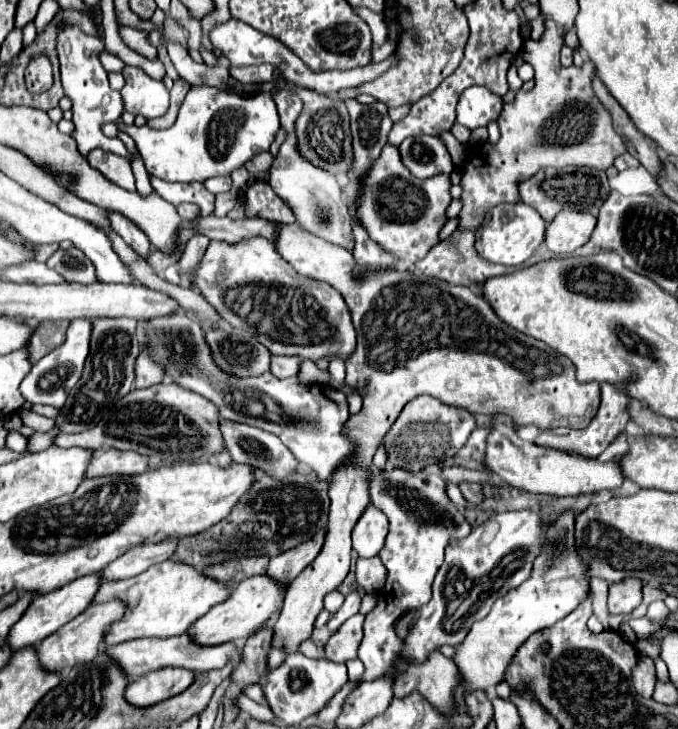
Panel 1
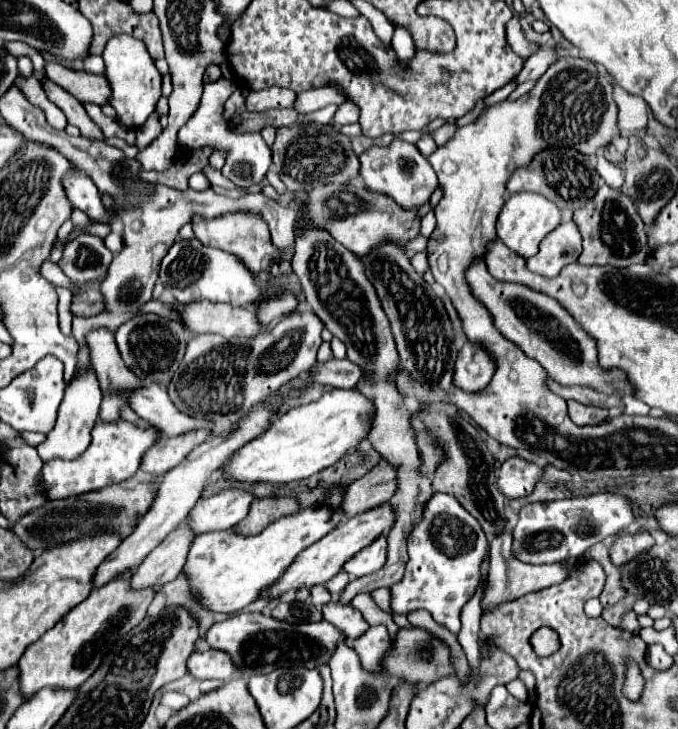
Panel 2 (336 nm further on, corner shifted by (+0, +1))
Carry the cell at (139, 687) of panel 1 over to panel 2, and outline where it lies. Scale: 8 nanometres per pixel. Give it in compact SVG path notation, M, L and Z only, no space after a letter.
M208 648L204 652L194 652L188 658L188 672L200 680L206 680L206 678L228 680L236 672L236 664L232 656L228 656L228 652Z

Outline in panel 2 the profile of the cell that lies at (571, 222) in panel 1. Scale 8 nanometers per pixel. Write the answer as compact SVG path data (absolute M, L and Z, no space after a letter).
M572 220L562 222L556 230L552 230L552 234L548 234L542 240L540 252L536 256L528 258L526 266L534 274L552 278L564 266L576 262L580 252L582 252L582 244L580 244L580 232L578 232L576 224L572 224Z

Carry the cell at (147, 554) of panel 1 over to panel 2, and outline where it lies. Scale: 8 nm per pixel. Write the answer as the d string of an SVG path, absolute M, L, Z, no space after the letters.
M224 488L214 496L202 498L188 514L194 532L228 530L246 518L250 504L256 500L246 488Z

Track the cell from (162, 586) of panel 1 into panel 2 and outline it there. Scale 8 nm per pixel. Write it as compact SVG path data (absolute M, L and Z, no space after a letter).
M332 484L328 488L328 502L320 506L304 508L292 516L284 516L272 524L268 524L260 534L254 536L236 536L234 530L220 530L220 532L204 532L196 536L184 572L190 576L190 584L194 594L200 596L202 604L214 612L240 612L248 604L256 602L280 576L288 570L294 558L320 538L324 538L330 530L334 530L344 516L336 516L332 510L332 502L338 506L344 500L346 486Z

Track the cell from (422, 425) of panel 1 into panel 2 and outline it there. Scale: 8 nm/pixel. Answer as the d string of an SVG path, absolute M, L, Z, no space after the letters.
M466 342L456 360L454 386L464 390L484 388L496 372L494 358L476 342Z

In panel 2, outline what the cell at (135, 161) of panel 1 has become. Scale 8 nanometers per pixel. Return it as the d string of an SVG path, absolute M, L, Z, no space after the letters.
M46 260L40 268L40 273L48 282L52 282L54 286L64 286L64 288L70 288L70 282L68 278L64 276L64 272L60 270L57 264L53 264L51 261Z

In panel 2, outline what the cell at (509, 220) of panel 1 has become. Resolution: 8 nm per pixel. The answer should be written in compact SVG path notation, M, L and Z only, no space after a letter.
M518 192L518 194L510 194L506 198L508 200L504 202L502 212L498 216L496 234L510 250L514 250L522 258L530 258L538 252L540 242L562 222L562 212L552 200L548 200L546 196L536 194L536 192Z

